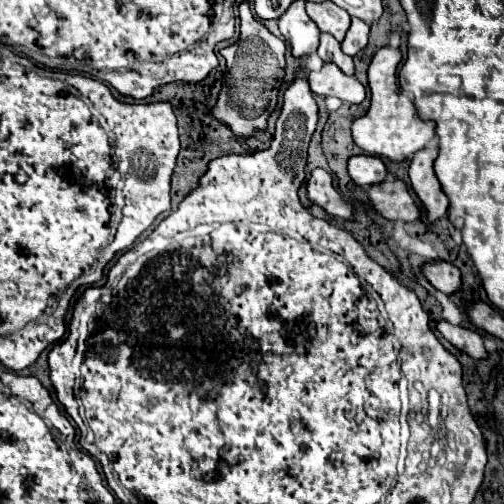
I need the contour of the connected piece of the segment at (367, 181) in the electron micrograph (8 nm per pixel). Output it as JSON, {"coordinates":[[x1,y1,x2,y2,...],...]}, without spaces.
{"coordinates":[[367,154,351,156,347,162,347,172,357,186,379,184,387,176,387,168,385,168,383,160,375,158,375,156,367,156]]}

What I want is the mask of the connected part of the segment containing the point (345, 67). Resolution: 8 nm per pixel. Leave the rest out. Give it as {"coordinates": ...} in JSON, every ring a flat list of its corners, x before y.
{"coordinates":[[321,32,317,54,319,54,319,58,325,60,325,62,335,62,345,74,353,74,353,58,347,56,347,54,341,50,341,44,335,40,335,36,331,36,331,34,327,34,327,32]]}

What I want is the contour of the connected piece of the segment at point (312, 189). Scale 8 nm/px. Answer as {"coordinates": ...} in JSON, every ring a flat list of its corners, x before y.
{"coordinates":[[315,168,307,178,307,198,311,200,311,204,321,206,331,216,339,218,353,216,351,204,345,202,343,196,333,188,333,176,323,168]]}

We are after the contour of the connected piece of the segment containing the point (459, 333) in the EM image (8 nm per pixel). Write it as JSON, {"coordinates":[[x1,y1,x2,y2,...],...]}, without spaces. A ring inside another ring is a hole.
{"coordinates":[[445,320,437,322,437,330,447,342,451,342,455,348,469,354,471,358,479,360,479,358,487,356,487,350,483,346,483,338,475,330,465,328,465,326,453,326,453,324,445,322]]}

